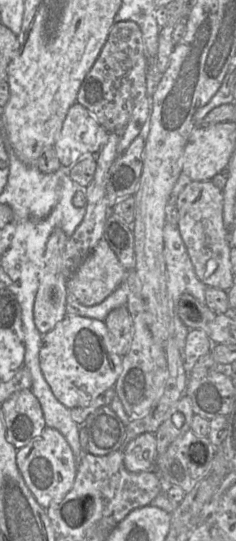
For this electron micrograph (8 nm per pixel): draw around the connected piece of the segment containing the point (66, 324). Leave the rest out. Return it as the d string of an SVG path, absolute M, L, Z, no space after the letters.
M67 315L42 336L40 367L58 401L68 409L85 408L115 386L122 371L122 357L114 351L104 321Z

